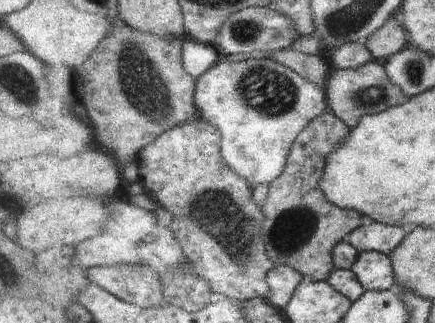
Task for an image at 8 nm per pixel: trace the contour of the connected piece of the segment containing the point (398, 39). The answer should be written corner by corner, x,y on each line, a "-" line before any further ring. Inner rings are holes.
394,17
366,41
374,60
383,63
391,56
402,52
408,45
410,45
410,36
405,26

